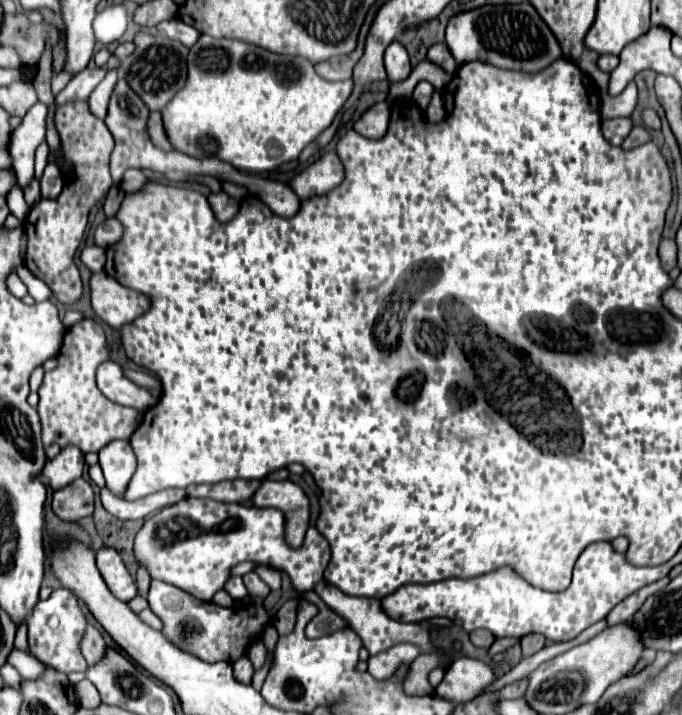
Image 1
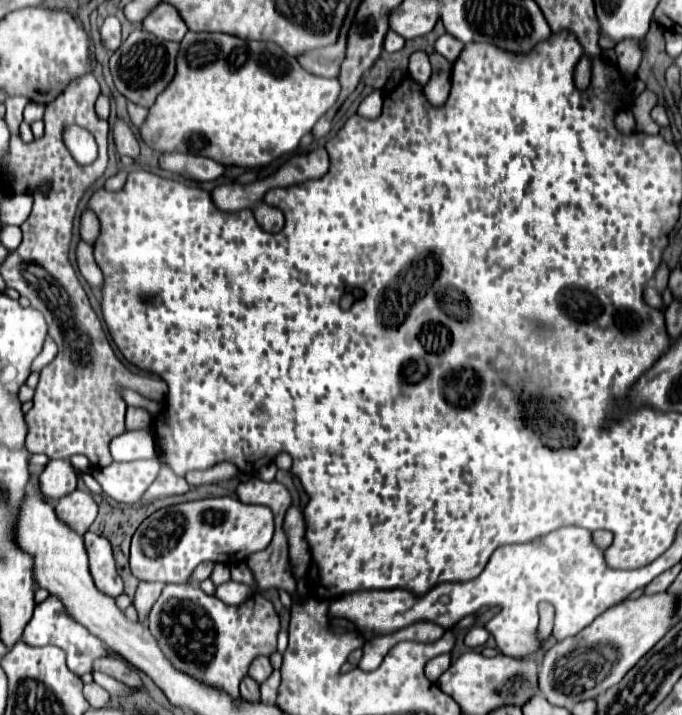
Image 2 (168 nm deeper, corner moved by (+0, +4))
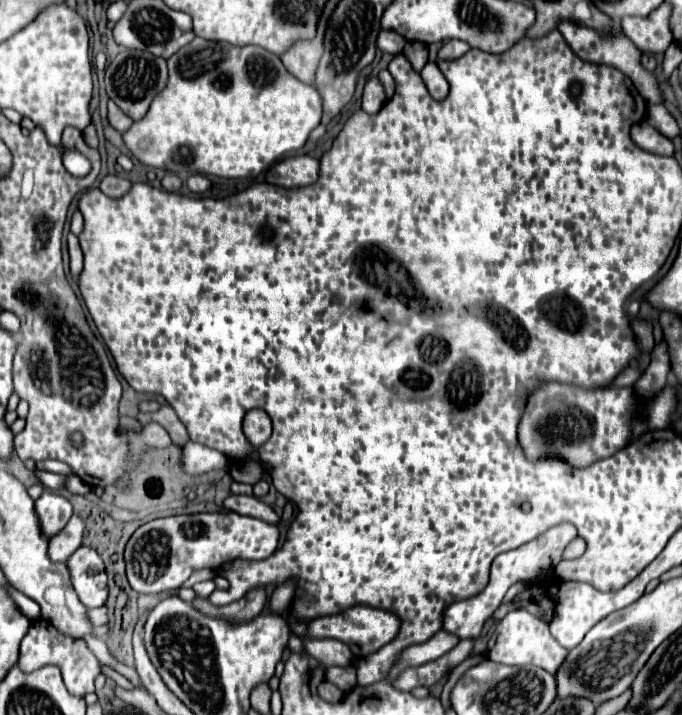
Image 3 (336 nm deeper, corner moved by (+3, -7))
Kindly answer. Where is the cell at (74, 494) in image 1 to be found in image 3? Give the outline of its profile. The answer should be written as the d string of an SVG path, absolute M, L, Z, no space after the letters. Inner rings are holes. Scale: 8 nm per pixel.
M72 515L68 525L56 537L50 539L48 555L52 555L52 559L56 559L58 563L64 563L80 547L82 531L84 531L84 521L76 515Z

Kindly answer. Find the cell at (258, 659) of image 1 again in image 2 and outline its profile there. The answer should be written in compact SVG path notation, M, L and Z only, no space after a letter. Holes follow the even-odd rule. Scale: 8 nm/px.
M257 656L253 662L251 662L251 668L249 668L249 676L255 680L255 682L263 682L269 674L273 672L271 664L269 664L269 658L267 656Z

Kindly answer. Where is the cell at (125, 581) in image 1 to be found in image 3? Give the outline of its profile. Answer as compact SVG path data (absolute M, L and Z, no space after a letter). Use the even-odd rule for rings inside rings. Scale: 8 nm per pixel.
M78 547L66 563L80 601L86 607L102 607L108 597L108 585L100 555L90 547Z

